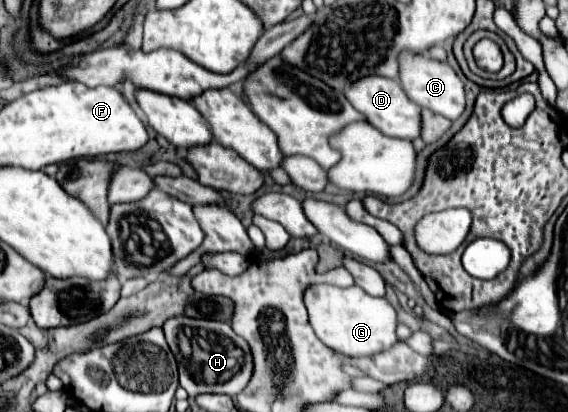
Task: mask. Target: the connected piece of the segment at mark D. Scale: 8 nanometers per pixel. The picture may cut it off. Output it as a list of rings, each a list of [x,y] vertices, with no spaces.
[[[361,77],[355,81],[349,89],[345,89],[347,101],[365,117],[367,123],[371,123],[375,129],[379,129],[383,135],[399,137],[399,139],[415,139],[421,131],[421,107],[409,101],[405,91],[401,89],[399,81],[387,79],[387,77]]]

